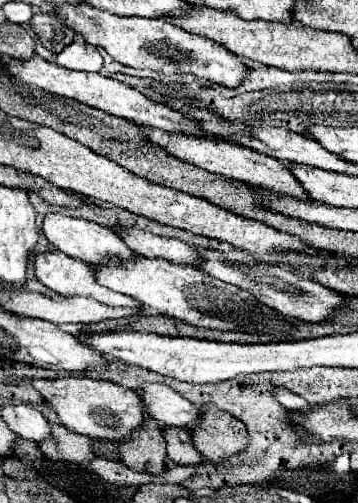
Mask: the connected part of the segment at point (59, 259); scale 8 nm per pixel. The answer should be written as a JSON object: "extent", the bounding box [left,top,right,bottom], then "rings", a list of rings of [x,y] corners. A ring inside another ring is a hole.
{"extent":[35,249,141,307],"rings":[[[49,249],[49,251],[43,251],[43,253],[35,253],[35,277],[45,285],[49,287],[51,291],[55,293],[71,293],[71,295],[85,295],[85,297],[91,297],[91,299],[97,299],[97,301],[103,301],[105,305],[115,305],[115,307],[123,307],[123,305],[135,305],[135,307],[141,307],[139,301],[127,297],[127,295],[121,295],[121,293],[115,293],[107,287],[101,287],[95,277],[91,277],[91,265],[83,263],[83,261],[77,261],[57,249]]]}

